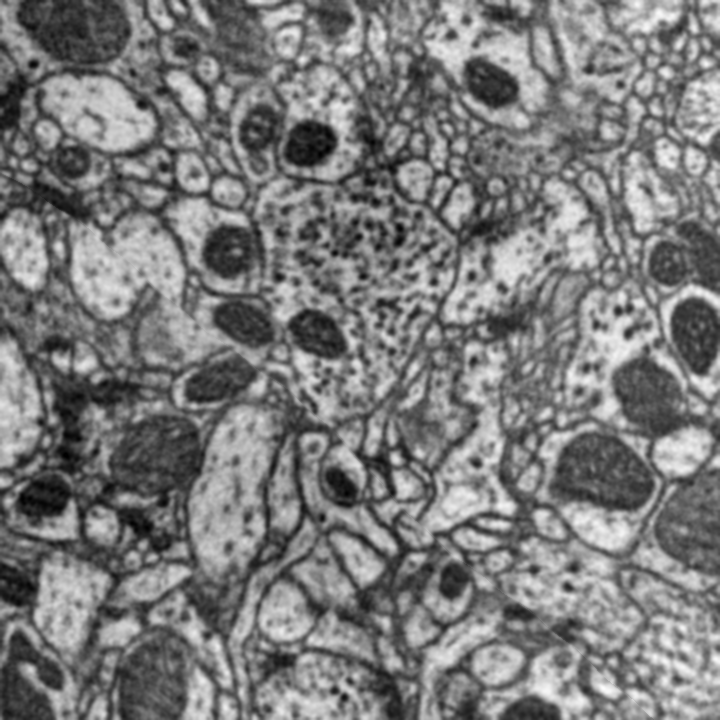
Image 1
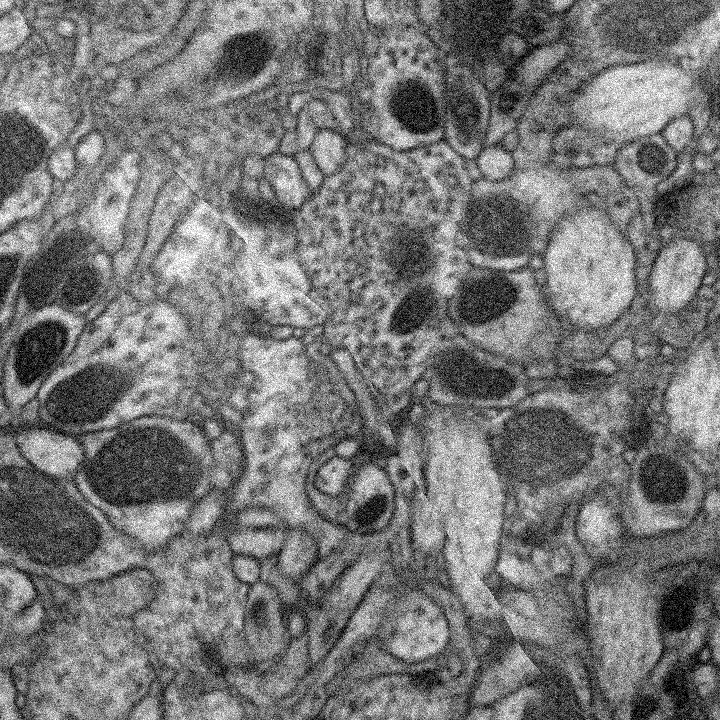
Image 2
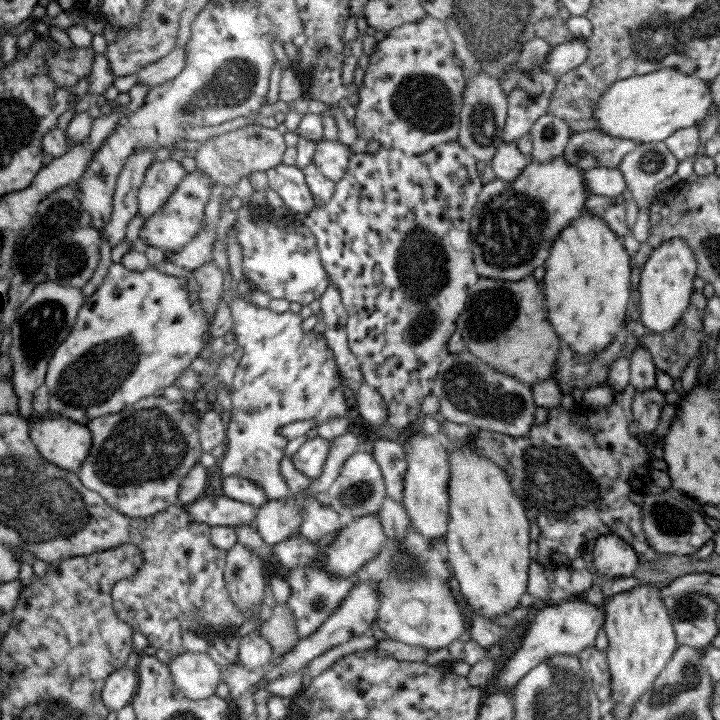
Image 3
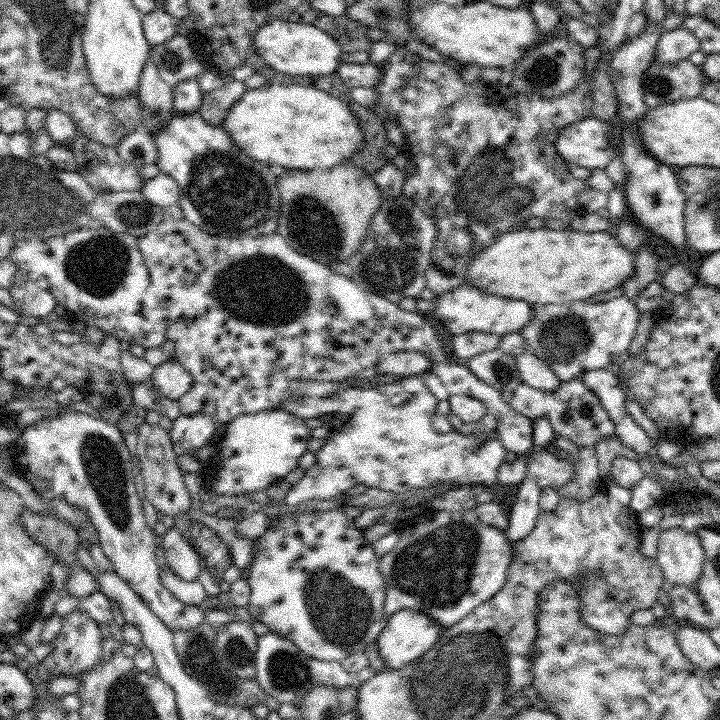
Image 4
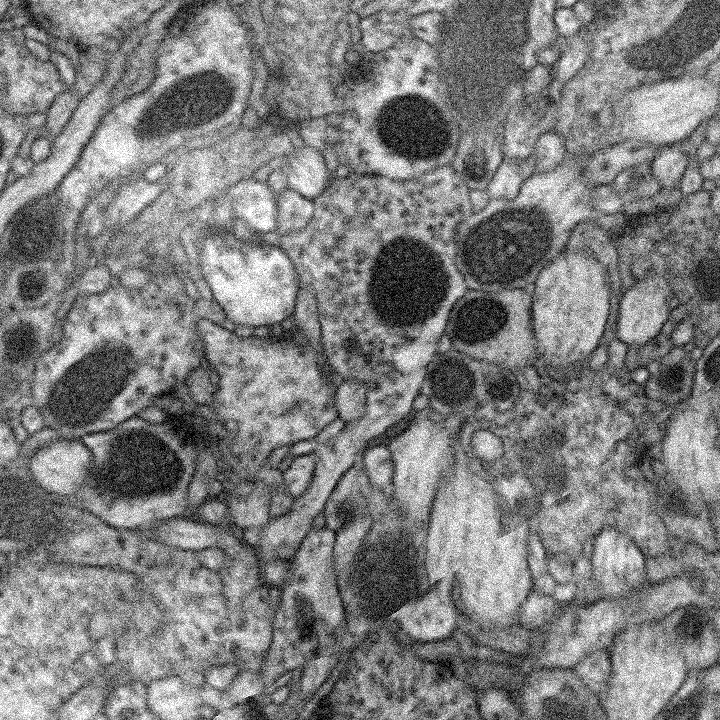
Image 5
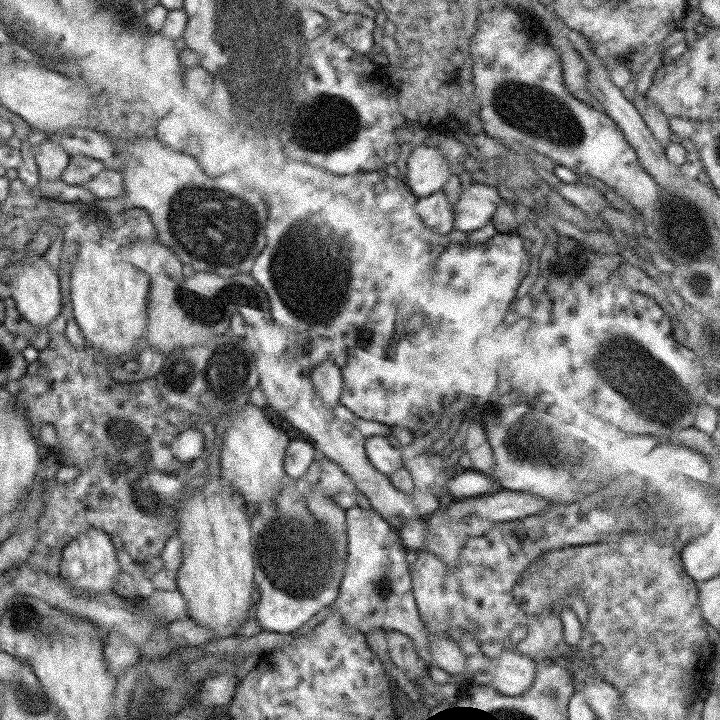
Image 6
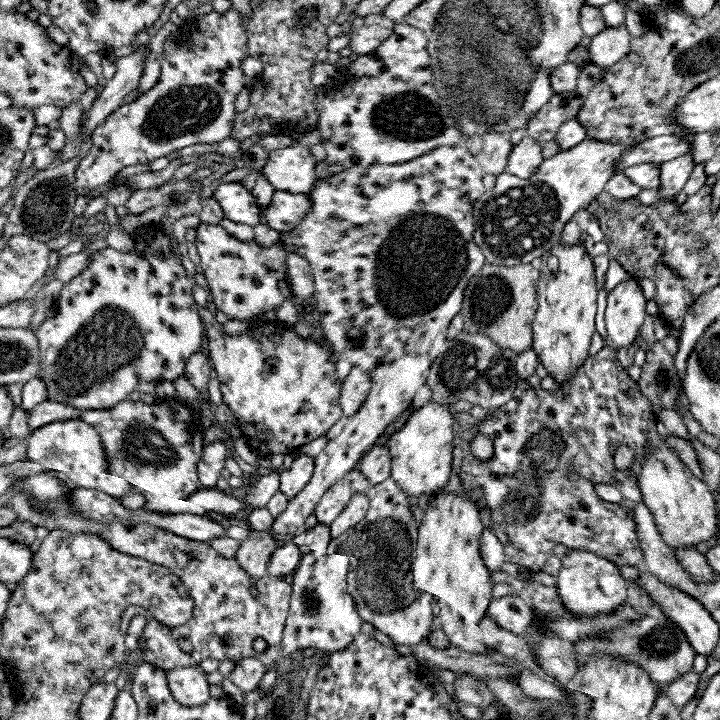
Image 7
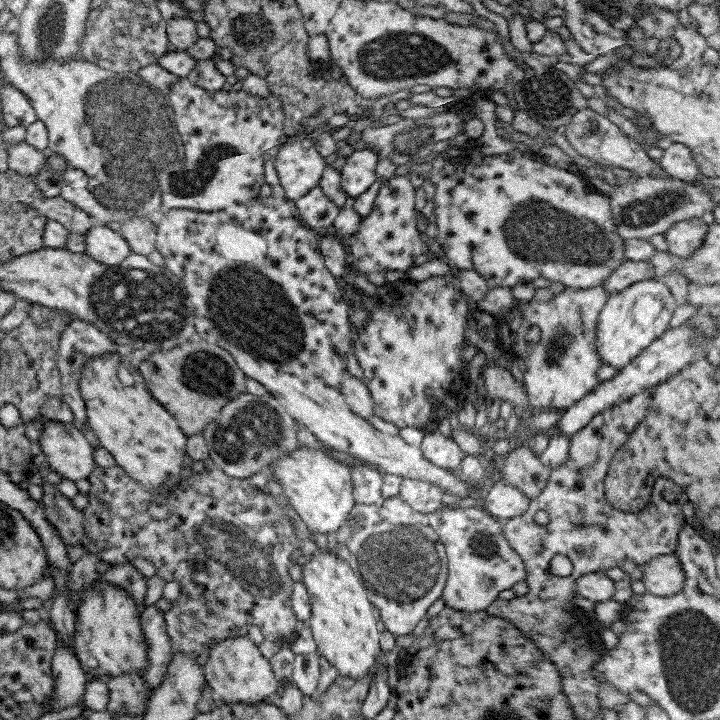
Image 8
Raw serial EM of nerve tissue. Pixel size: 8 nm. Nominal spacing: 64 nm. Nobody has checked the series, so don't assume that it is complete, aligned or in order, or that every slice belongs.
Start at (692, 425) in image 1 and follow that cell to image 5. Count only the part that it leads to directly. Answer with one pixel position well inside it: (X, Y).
(60, 468)

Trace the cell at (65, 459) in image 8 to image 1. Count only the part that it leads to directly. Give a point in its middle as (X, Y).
(25, 251)

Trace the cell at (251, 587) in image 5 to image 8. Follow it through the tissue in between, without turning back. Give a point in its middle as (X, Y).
(527, 471)

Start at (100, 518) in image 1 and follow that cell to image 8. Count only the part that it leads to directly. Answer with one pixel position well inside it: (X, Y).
(238, 672)

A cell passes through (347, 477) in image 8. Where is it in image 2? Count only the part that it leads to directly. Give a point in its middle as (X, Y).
(428, 522)

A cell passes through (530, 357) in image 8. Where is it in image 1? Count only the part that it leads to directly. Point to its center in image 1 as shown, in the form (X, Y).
(601, 482)

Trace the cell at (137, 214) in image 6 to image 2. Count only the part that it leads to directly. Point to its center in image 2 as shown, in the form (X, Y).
(618, 205)

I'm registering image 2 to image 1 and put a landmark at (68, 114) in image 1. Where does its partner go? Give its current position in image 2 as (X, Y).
(657, 109)

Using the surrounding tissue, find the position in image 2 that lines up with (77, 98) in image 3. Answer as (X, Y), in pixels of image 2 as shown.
(84, 118)

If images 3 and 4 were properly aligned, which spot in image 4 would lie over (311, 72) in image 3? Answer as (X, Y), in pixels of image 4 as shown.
(91, 374)

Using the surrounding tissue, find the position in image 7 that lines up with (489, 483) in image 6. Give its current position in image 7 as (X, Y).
(197, 498)

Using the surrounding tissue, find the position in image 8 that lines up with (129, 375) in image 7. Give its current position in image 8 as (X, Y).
(546, 268)

